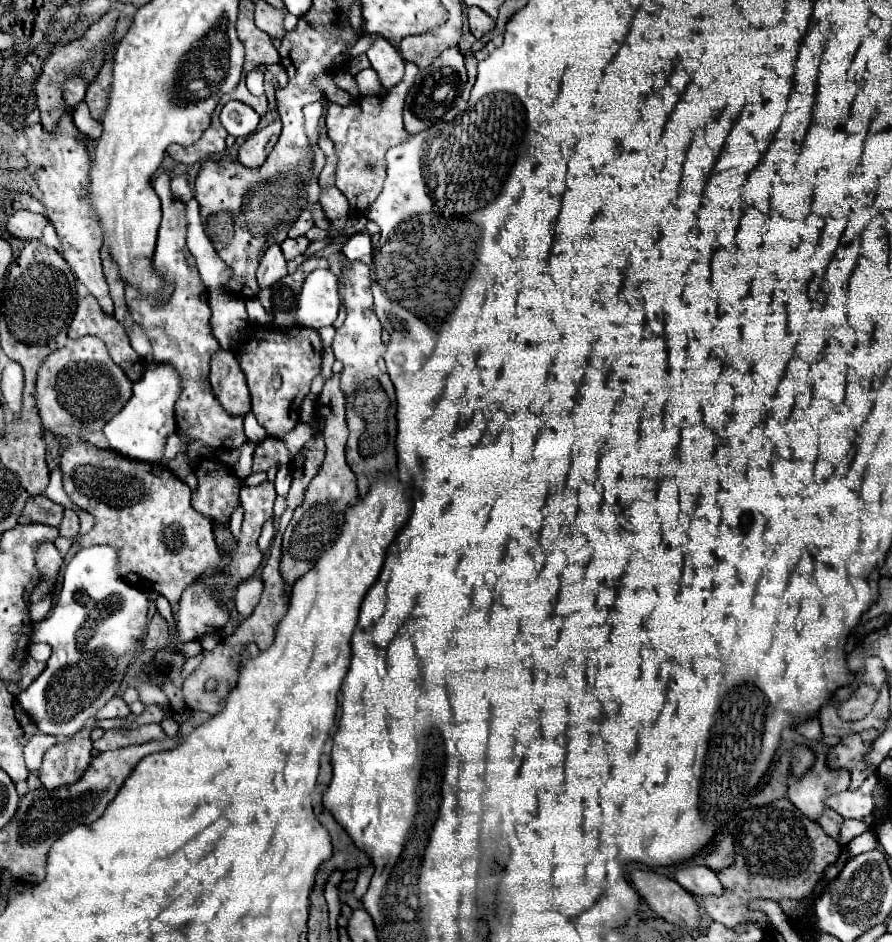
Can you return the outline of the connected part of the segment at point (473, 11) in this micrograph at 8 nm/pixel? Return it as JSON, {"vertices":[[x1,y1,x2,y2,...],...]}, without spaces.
{"vertices":[[469,6,467,10,467,20,469,20,469,30,475,38,481,38,485,32,491,32,495,28,495,20,491,20,481,8]]}

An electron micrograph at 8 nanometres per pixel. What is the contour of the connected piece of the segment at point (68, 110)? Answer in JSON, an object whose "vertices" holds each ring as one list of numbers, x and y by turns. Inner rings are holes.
{"vertices":[[129,4,121,6,121,16,117,20,115,32,105,40,103,46,99,46,95,50,95,54,89,60,85,60,81,64,81,70,79,70,81,74,79,76,71,76,71,78,67,78,63,82,61,88,63,88,63,106,65,106,65,110,63,110,61,120,57,124,59,132,55,132,55,134,45,132,41,122,35,122,35,124,25,128,25,136,29,140,29,148,25,150,25,156,27,156,31,174,35,176,35,182,39,186,39,190,45,192,45,210,43,210,43,214,51,220,51,224,57,230,57,236,59,236,59,242,61,242,59,254,69,262,71,270,85,284,89,294,101,304,103,312,111,314,111,316,113,316,113,302,111,302,111,296,109,296,109,288,105,284,101,258,99,258,99,248,103,244,103,238,101,238,101,230,97,230,97,224,93,220,95,218,93,208,87,202,87,174,89,174,91,160,89,160,89,154,87,154,85,138,79,138,79,130,73,124,73,112,75,112,77,104,85,100,89,82,93,82,97,78,97,74,99,74,99,70,101,70,103,62,105,62,105,54,107,54,105,48,121,42,121,38,125,36,127,28,131,24,133,14,135,14,133,6,129,6]]}

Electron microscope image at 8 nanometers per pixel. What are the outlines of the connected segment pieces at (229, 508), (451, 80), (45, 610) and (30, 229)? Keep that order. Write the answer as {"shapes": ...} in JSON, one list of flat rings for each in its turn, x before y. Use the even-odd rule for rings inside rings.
{"shapes":[[[203,458,195,470,199,488,193,492,197,512,227,522,239,506,239,484,233,470,217,464,213,458]],[[451,46,445,52,441,52,431,66,419,70,419,76,405,100,405,112,403,112,405,130,409,134,417,134,421,130,427,130,429,126,435,126,437,122,453,120,453,116,457,114,455,100,461,96,465,84,467,84,467,70,463,64,463,54,457,46]],[[53,592,45,594,39,602,31,604,31,606,29,606,31,620,33,620,33,622,41,622,41,620,45,620,47,614,49,614,49,610,51,610,51,602,53,602]],[[17,210,7,220,9,234,15,234,17,238,29,240,29,238,41,238,43,228,49,224,49,220,41,214,29,212,29,210]]]}

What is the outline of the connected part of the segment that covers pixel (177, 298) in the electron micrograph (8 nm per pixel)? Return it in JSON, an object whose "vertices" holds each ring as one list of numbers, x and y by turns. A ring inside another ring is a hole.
{"vertices":[[161,174,153,180,153,188,161,198,163,220,157,236,155,248,155,268,175,282,175,292,165,308,155,308,155,298,139,296,133,288,125,288,127,308,131,318,145,330,151,346,153,346,153,362,155,364,171,364,181,378,181,396,175,404,175,418,181,432,187,440,199,440,209,448,215,448,215,438,245,438,243,418,227,414,219,400,213,396,209,386,209,358,211,352,219,350,219,342,211,332,211,308,207,302,207,290,197,274,195,258,189,254,185,246,185,208,183,202,177,200,169,190,169,176]]}

